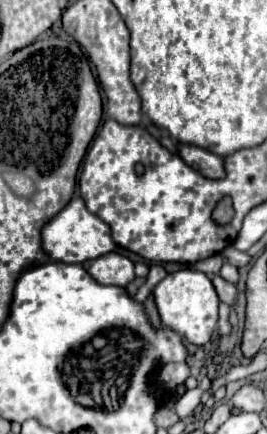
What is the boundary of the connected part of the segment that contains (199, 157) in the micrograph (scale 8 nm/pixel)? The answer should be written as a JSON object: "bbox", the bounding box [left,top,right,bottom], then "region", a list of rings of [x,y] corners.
{"bbox":[179,145,227,179],"region":[[[179,145],[179,155],[189,167],[199,171],[207,179],[223,179],[227,175],[223,157],[209,153],[207,149],[193,147],[193,145]]]}

